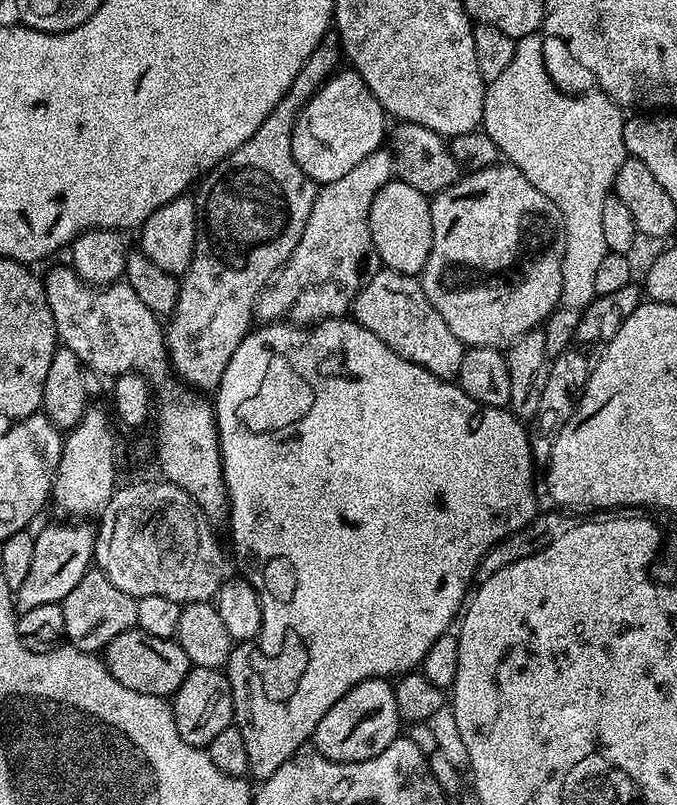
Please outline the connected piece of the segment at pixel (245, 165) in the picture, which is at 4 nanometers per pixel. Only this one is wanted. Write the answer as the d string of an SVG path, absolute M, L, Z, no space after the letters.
M330 30L322 42L314 46L314 54L306 58L302 70L298 70L298 78L290 82L290 90L282 94L282 102L270 110L266 122L262 122L262 126L258 126L258 130L254 130L254 134L250 134L250 138L246 138L246 142L242 142L234 154L230 154L199 181L200 196L195 197L196 249L190 266L180 280L180 297L166 324L168 362L173 373L193 390L208 394L220 387L220 379L222 374L226 374L226 366L230 366L230 358L234 358L234 350L242 346L253 327L260 291L284 267L290 254L294 254L294 246L298 246L298 238L302 238L302 230L306 230L318 188L301 170L298 162L294 162L292 131L306 102L310 102L314 93L341 64L340 36Z

